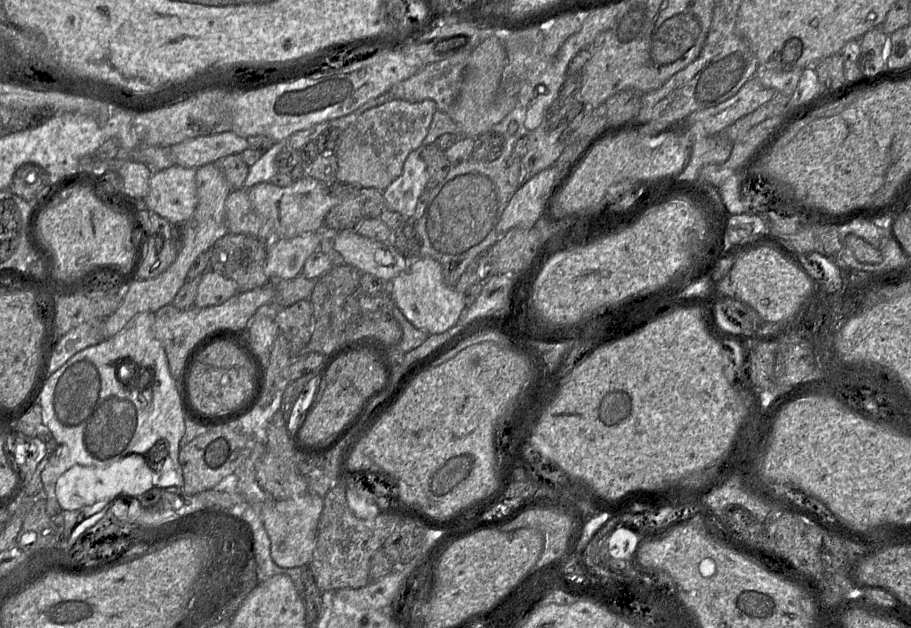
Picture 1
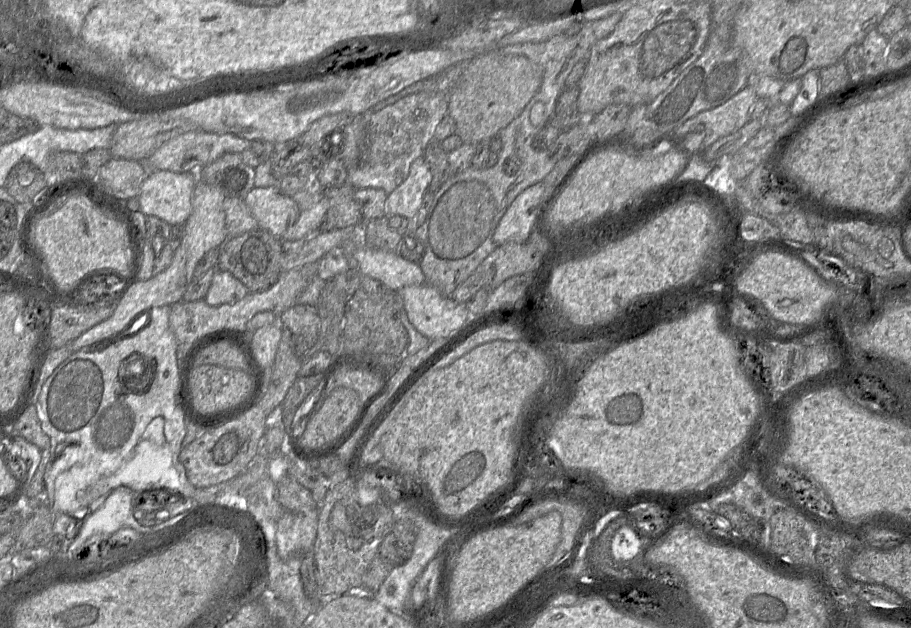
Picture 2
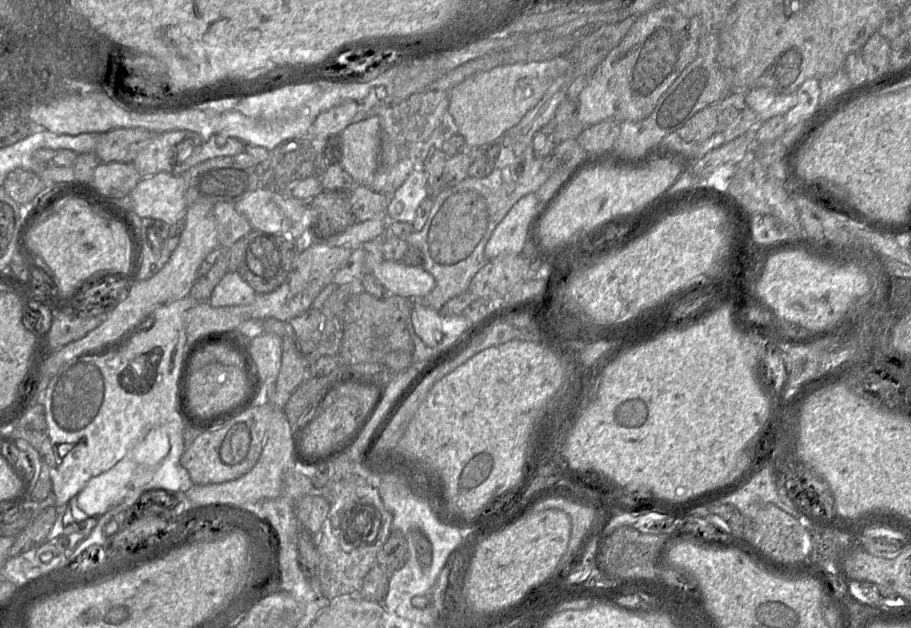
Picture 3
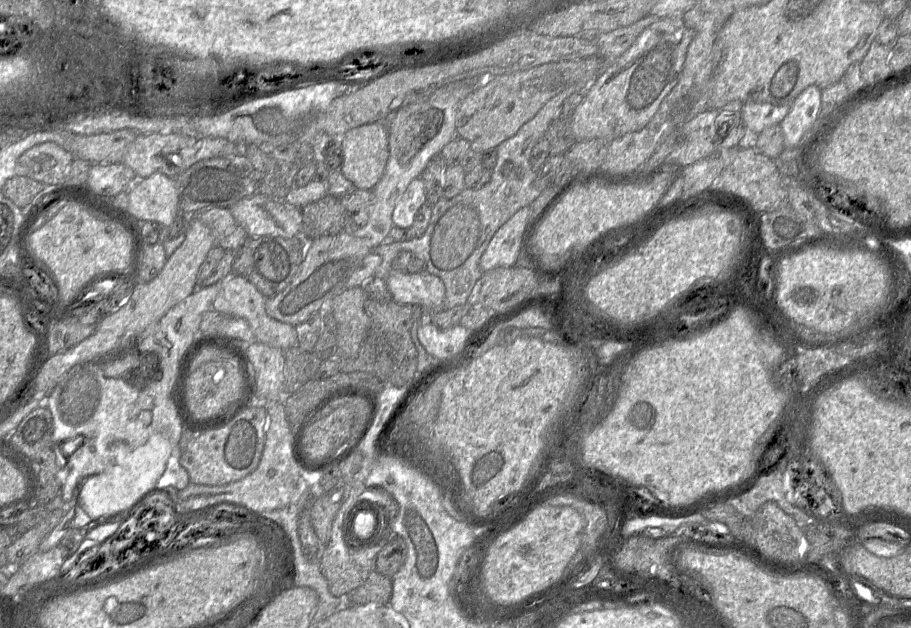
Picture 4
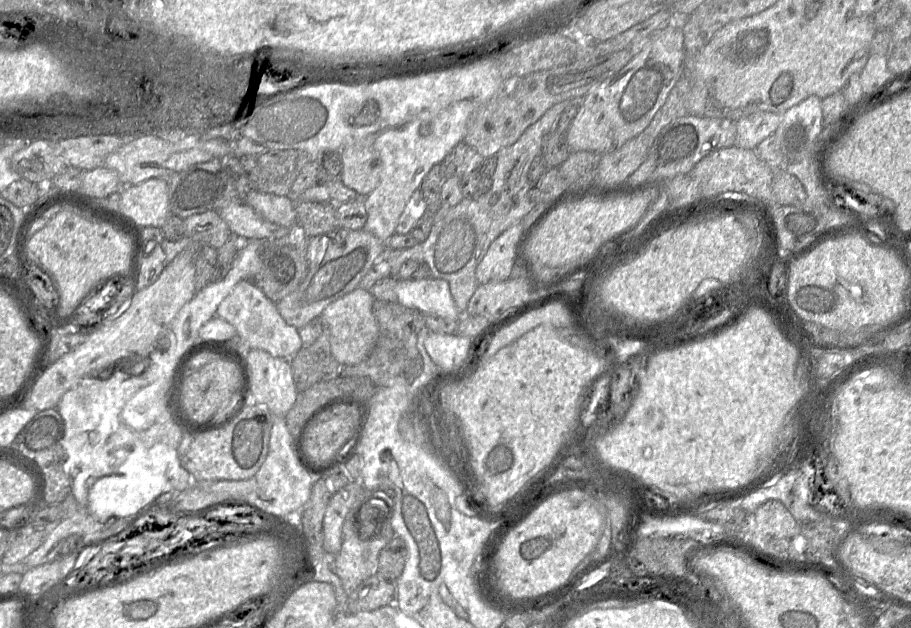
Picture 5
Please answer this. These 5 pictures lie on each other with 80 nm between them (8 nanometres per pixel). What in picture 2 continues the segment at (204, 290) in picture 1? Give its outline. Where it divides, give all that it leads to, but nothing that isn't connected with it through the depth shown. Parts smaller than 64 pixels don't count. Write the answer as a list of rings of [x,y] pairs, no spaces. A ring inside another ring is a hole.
[[[217,271],[204,298],[209,305],[235,303],[249,293],[230,272]]]

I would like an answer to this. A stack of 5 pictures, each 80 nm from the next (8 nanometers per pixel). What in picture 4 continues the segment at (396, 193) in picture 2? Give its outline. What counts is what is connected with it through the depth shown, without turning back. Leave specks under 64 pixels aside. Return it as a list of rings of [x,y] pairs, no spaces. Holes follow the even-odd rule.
[[[418,177],[411,181],[393,210],[392,221],[394,226],[410,228],[416,213],[425,203],[425,184]]]

